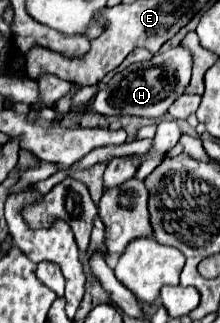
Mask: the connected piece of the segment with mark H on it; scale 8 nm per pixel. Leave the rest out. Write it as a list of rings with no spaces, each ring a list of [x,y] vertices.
[[[171,48],[165,54],[157,52],[147,62],[137,62],[113,76],[95,96],[93,110],[103,116],[149,116],[159,118],[183,94],[191,78],[191,54],[185,48]]]

